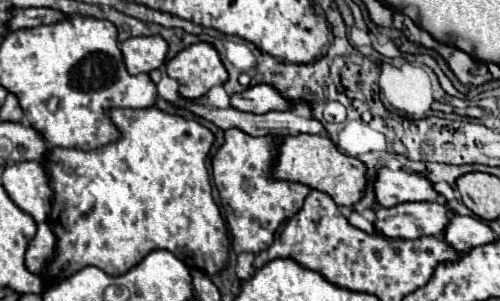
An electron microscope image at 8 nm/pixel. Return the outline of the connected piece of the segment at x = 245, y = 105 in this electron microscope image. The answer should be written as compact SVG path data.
M256 84L246 88L240 94L234 94L230 98L230 106L242 112L252 112L252 114L266 114L272 110L290 110L290 102L284 100L278 90L274 90L268 84Z

